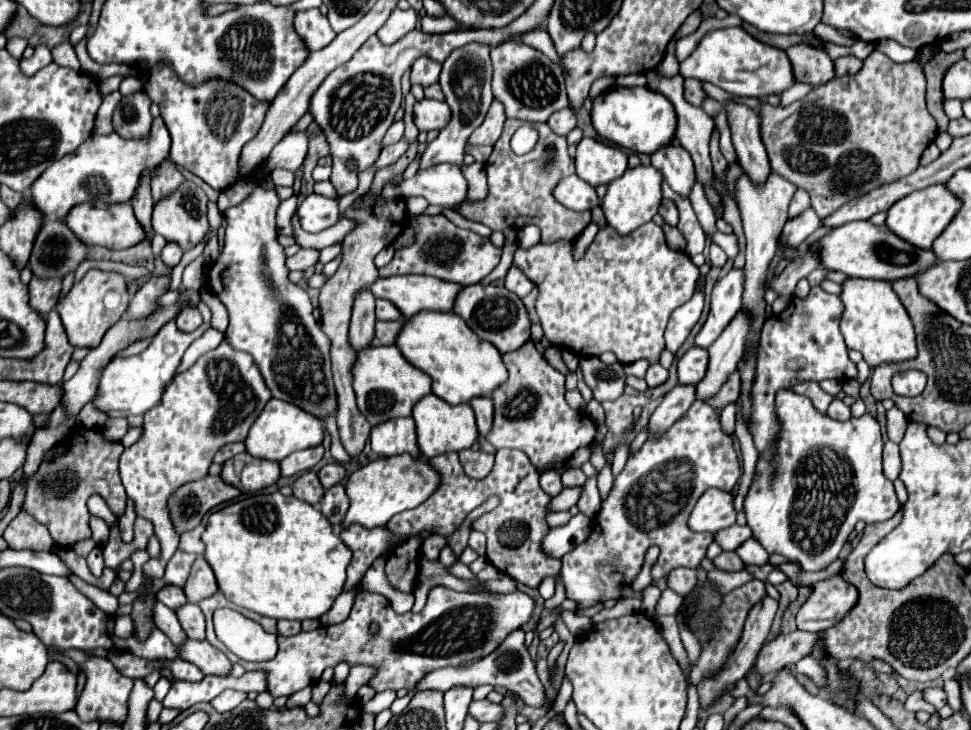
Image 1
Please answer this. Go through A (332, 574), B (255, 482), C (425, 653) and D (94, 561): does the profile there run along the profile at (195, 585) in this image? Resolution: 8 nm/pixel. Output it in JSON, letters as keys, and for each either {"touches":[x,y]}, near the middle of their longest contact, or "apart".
{"A":{"touches":[211,571]},"B":"apart","C":{"touches":[208,596]},"D":"apart"}

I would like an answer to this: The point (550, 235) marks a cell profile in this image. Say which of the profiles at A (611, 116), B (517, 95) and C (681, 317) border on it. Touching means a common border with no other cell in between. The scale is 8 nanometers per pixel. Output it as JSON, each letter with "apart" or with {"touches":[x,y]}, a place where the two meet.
{"A":"apart","B":{"touches":[517,118]},"C":"apart"}

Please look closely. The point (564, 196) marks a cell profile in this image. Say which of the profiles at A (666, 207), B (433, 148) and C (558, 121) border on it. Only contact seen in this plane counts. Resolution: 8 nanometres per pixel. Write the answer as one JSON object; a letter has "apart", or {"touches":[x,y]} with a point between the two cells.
{"A":"apart","B":"apart","C":"apart"}

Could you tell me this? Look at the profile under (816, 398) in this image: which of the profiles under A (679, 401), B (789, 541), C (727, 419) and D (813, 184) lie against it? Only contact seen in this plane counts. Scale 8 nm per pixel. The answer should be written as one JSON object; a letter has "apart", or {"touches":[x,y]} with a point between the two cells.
{"A":"apart","B":{"touches":[809,401]},"C":"apart","D":"apart"}

